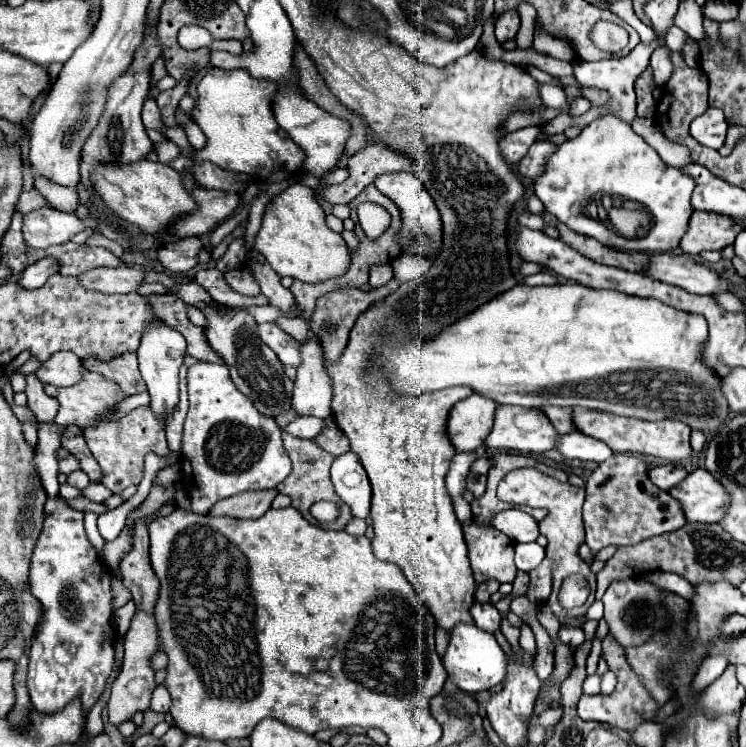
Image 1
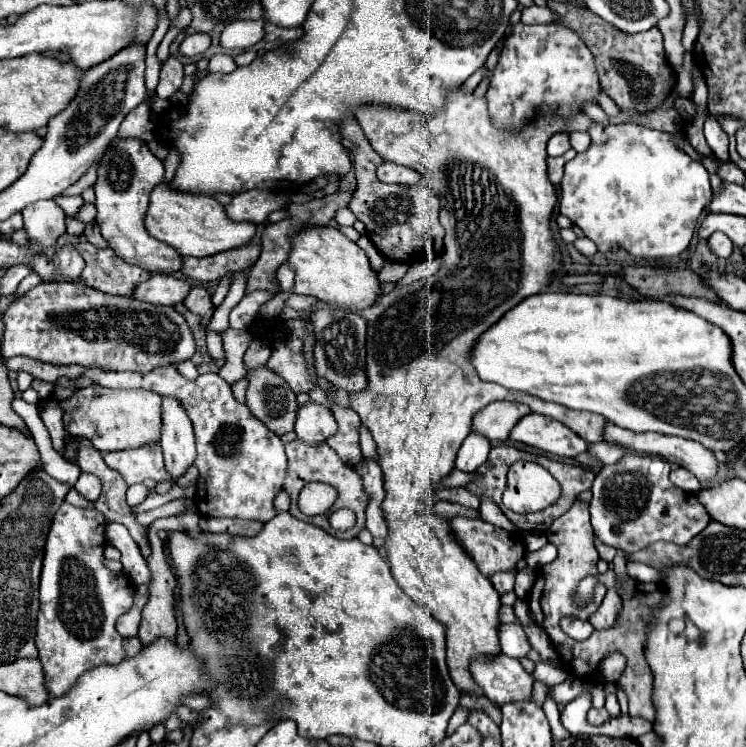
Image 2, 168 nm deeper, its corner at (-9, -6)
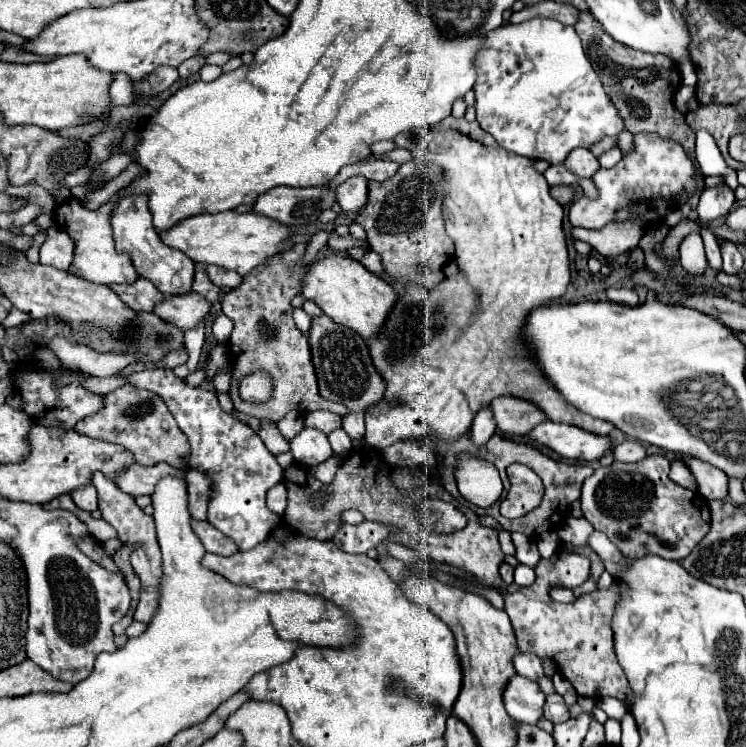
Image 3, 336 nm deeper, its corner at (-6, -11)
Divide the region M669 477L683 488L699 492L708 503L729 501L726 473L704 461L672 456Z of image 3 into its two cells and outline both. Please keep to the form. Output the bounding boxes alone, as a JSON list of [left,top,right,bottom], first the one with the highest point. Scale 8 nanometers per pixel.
[[678,455,729,503],[669,456,698,491]]

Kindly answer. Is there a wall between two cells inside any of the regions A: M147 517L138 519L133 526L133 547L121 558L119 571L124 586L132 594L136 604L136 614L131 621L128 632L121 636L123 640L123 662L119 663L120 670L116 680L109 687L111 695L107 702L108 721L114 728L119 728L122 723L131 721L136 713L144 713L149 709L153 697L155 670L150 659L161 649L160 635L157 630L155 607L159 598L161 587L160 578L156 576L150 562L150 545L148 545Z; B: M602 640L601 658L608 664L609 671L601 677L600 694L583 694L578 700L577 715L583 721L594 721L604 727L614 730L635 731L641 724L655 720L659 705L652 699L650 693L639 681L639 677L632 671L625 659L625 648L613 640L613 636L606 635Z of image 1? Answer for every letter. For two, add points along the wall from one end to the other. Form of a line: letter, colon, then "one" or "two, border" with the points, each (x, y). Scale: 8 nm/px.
A: one
B: two, border (609, 670), (616, 677), (615, 686), (612, 692), (600, 694)

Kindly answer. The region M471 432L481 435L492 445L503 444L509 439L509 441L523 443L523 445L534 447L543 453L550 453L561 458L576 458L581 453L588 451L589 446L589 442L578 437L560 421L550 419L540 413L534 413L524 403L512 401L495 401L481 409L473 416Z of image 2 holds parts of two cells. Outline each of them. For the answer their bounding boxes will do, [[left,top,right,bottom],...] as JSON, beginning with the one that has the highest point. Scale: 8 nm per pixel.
[[471,401,532,445],[508,412,589,458]]

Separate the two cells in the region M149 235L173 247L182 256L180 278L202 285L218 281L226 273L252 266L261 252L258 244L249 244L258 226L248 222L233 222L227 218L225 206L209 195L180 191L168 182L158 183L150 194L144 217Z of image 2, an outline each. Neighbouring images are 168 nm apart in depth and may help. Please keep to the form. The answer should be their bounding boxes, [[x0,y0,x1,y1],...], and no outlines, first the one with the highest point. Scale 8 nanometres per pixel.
[[144,182,258,257],[177,243,261,285]]

